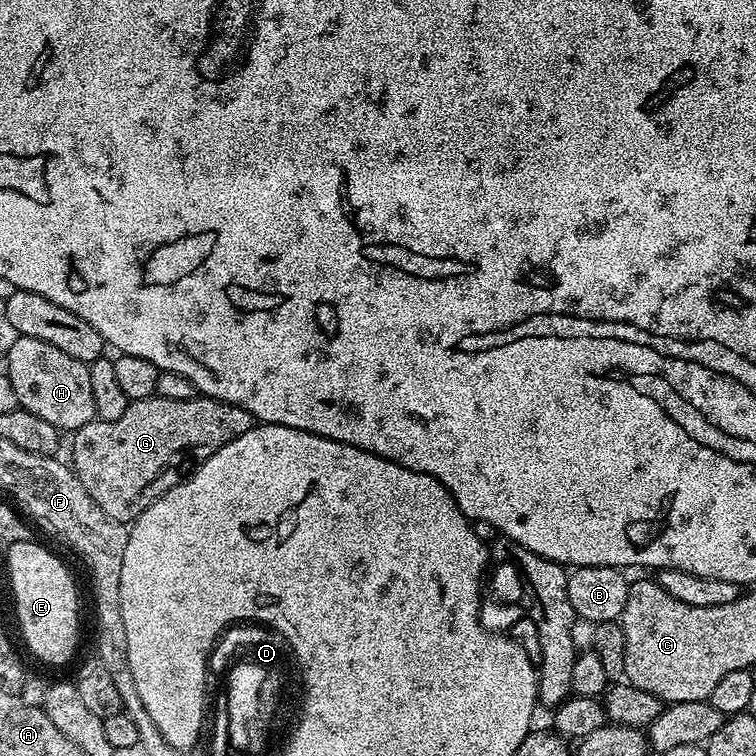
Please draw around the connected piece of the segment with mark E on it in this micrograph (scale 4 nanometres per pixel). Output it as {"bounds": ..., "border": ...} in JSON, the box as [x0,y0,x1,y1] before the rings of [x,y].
{"bounds":[12,543,80,664],"border":[[[43,543],[12,549],[12,580],[14,594],[19,599],[14,603],[16,620],[24,635],[24,644],[44,664],[64,664],[76,652],[80,640],[80,596],[76,593],[76,580],[72,572]]]}

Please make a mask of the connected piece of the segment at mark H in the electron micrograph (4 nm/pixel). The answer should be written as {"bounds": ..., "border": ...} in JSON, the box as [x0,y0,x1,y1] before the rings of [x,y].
{"bounds":[6,336,96,434],"border":[[[19,336],[6,355],[7,375],[10,386],[14,386],[14,394],[18,394],[19,407],[50,422],[50,426],[60,429],[64,434],[77,432],[79,428],[96,419],[87,364],[78,362],[78,358],[70,358],[70,354],[58,350],[58,346],[50,346],[50,342],[25,336]]]}

